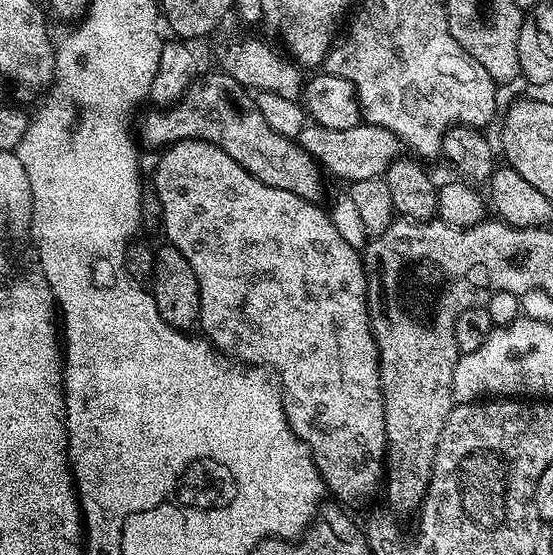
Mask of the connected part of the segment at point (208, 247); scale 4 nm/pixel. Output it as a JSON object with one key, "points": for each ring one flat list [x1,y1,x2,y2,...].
{"points":[[183,140,174,142,162,154,165,155,158,160,157,175,153,178,157,185,157,198,161,201,161,218,165,221,168,245,187,256,191,272,195,272,195,280,199,280,199,326,200,329,205,329,202,330,204,337,212,342,214,350,238,364,260,364,275,372,287,420,295,436,309,445,311,456,325,482,325,489,338,498,338,503,361,502,364,498,371,497,376,490,378,493,385,457,385,405,381,395,377,341,373,339,373,329,369,323,369,303,365,301,365,263,362,255,353,251,354,243,350,239,339,236,332,217,326,211,324,214,320,205,295,196,295,192,283,192,283,188,271,188,263,184,263,180,255,180,255,176,235,164,235,160,231,160,231,156,223,152,223,148,215,148,215,144,207,144,203,140]]}

